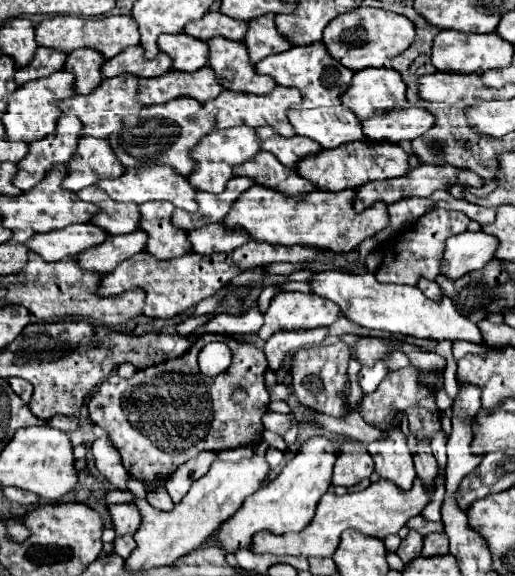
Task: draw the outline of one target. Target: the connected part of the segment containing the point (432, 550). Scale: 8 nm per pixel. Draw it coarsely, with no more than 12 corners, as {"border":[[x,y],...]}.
{"border":[[432,532],[424,540],[424,556],[448,554],[448,536]]}

